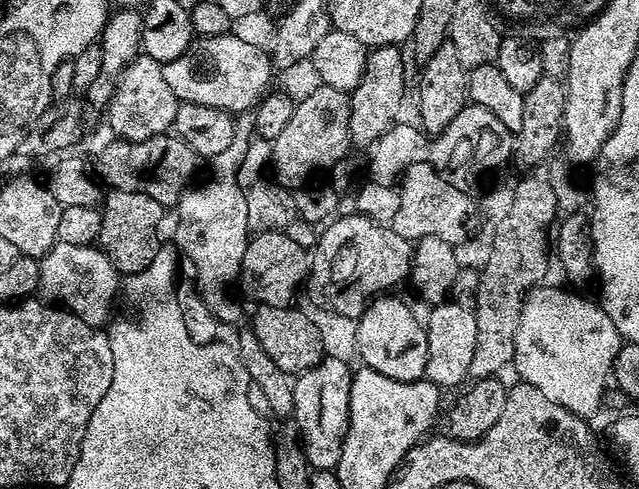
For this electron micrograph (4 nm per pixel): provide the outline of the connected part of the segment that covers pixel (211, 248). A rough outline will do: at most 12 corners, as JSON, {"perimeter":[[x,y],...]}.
{"perimeter":[[239,115],[214,180],[176,205],[177,251],[226,326],[242,308],[230,287],[252,236],[237,175],[255,136]]}

